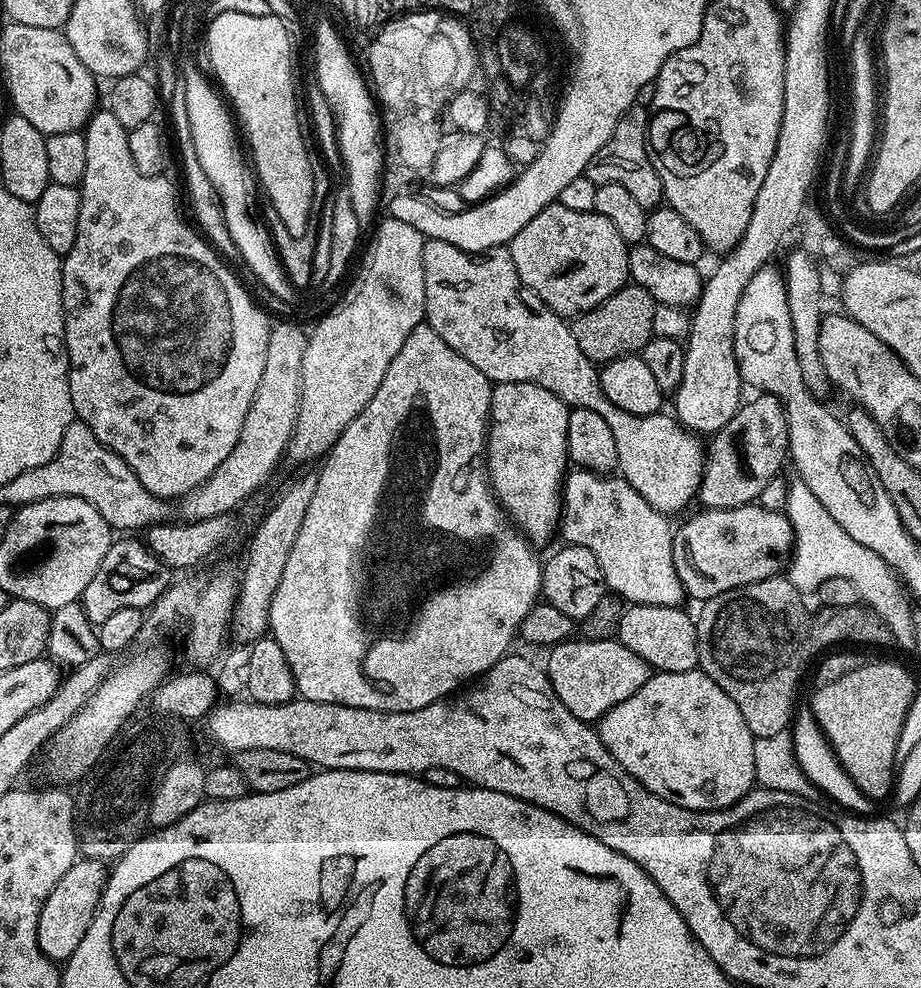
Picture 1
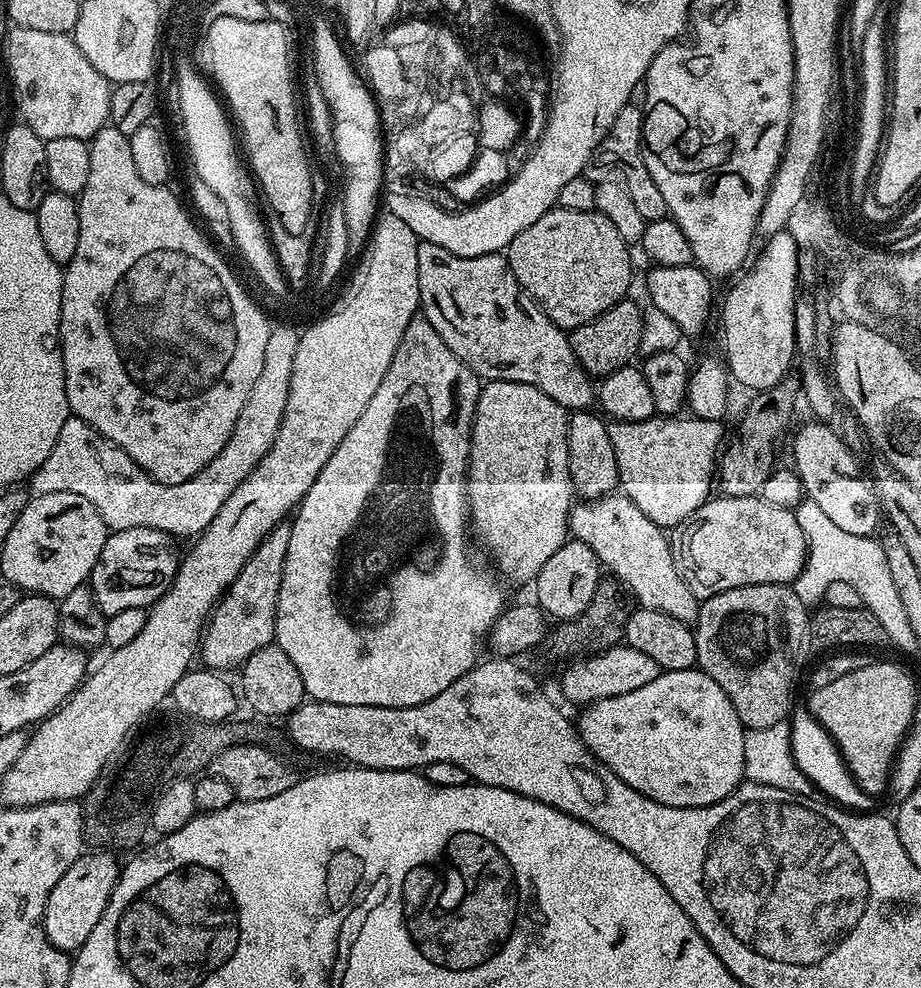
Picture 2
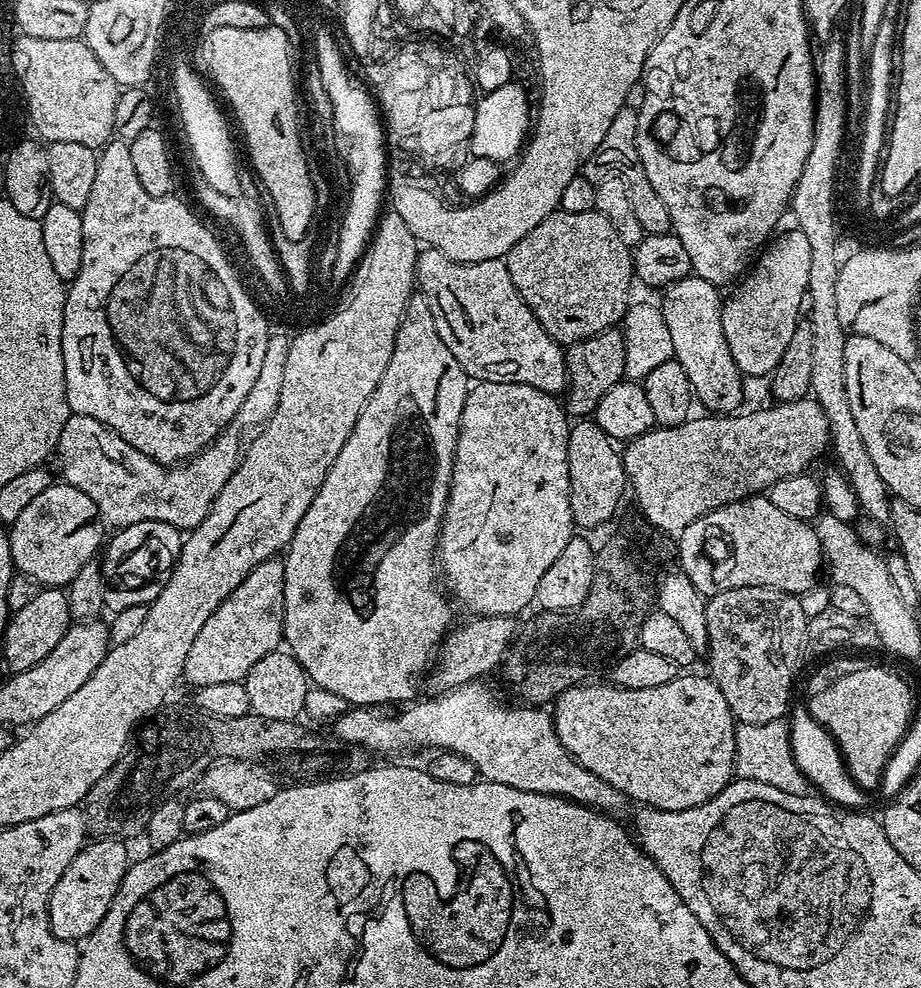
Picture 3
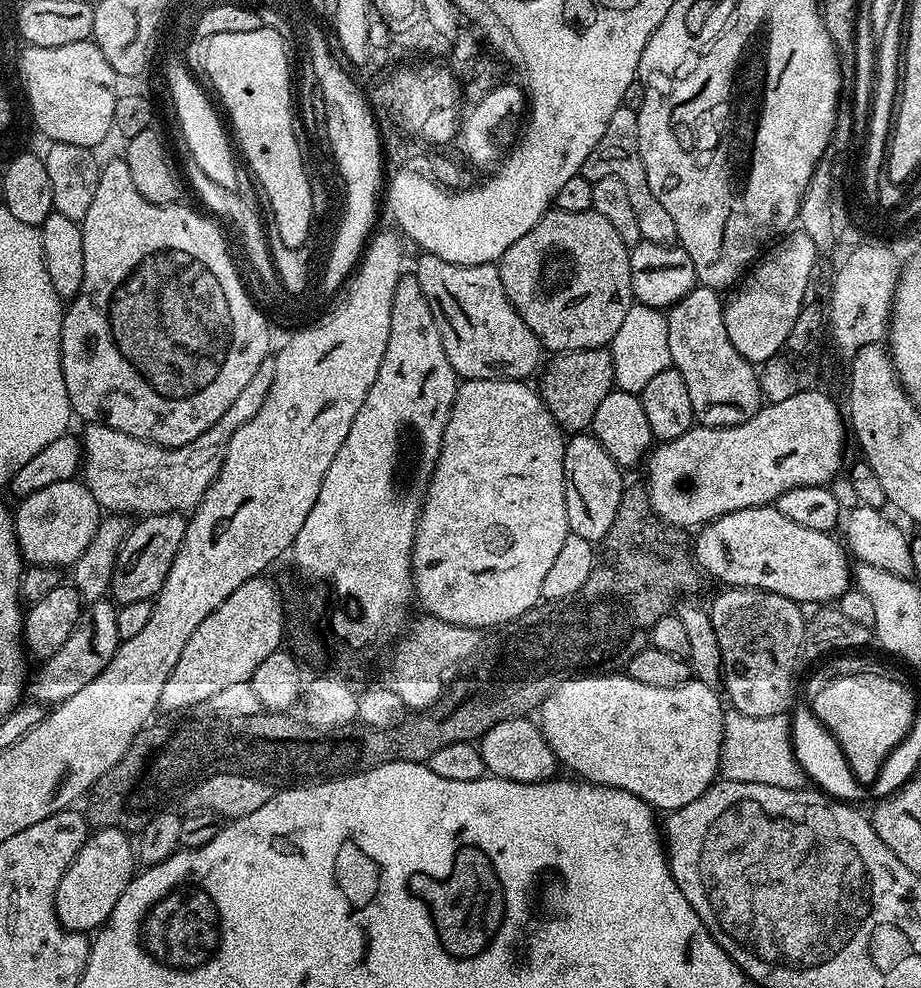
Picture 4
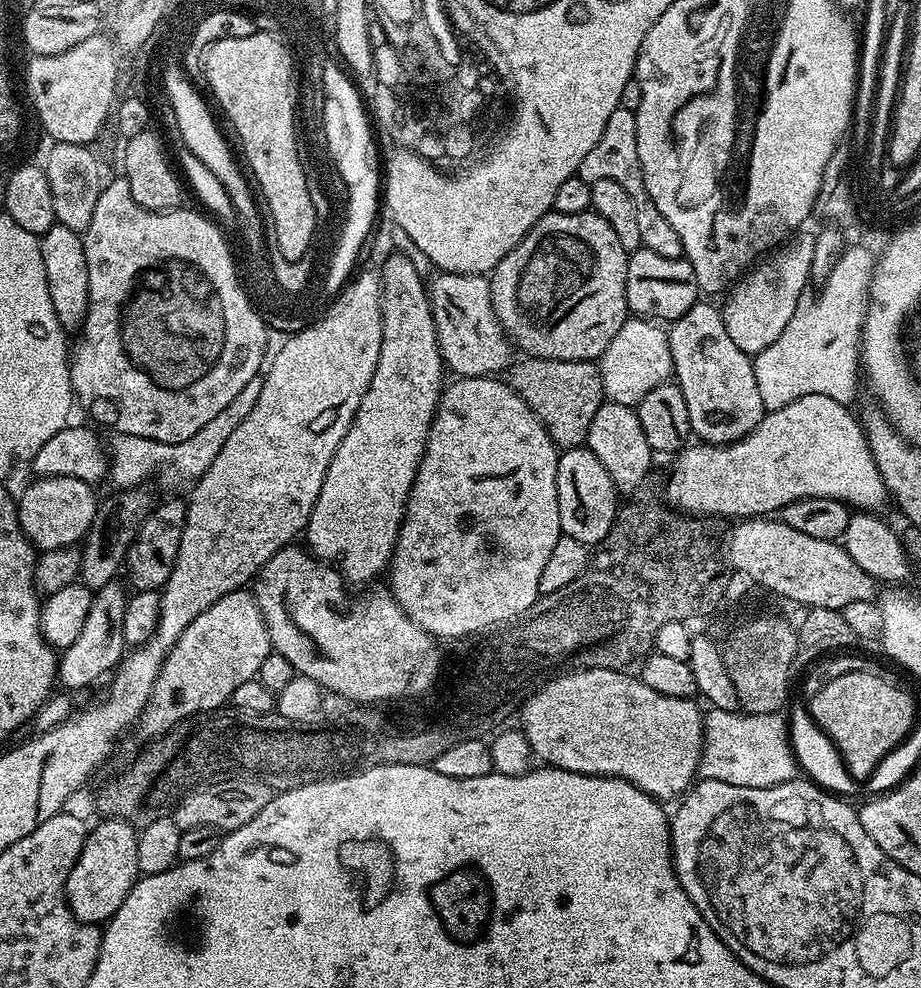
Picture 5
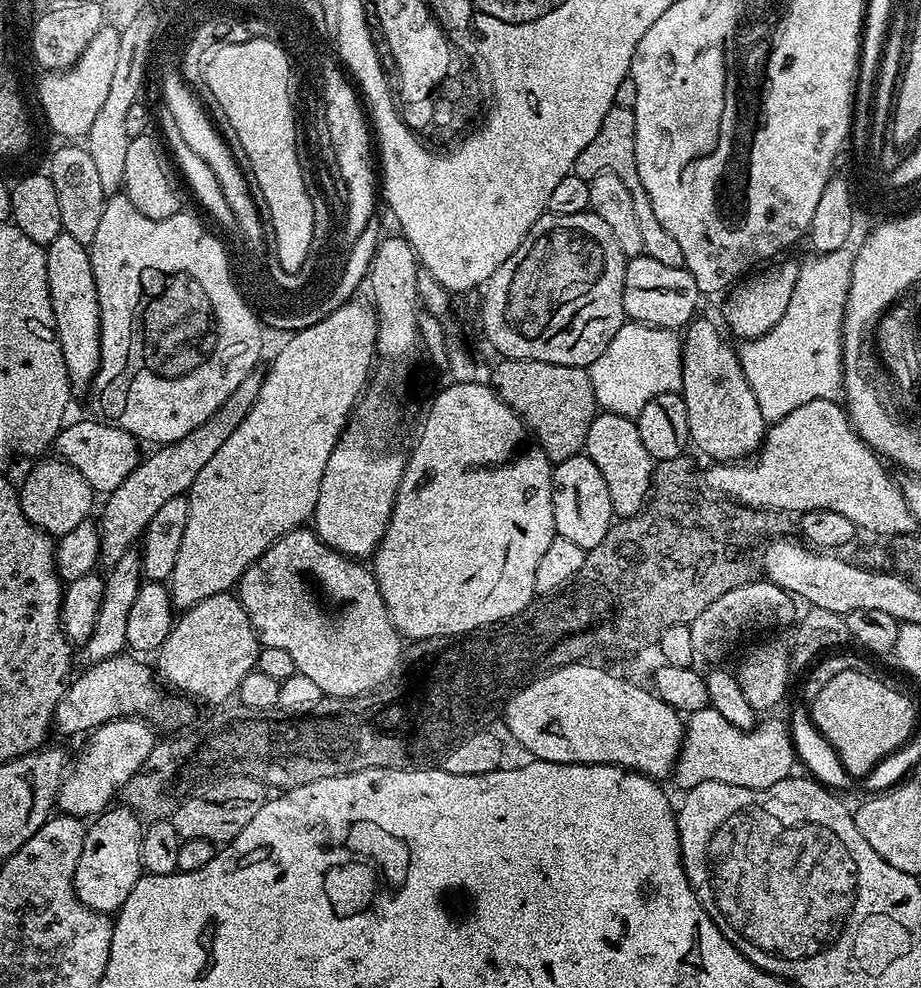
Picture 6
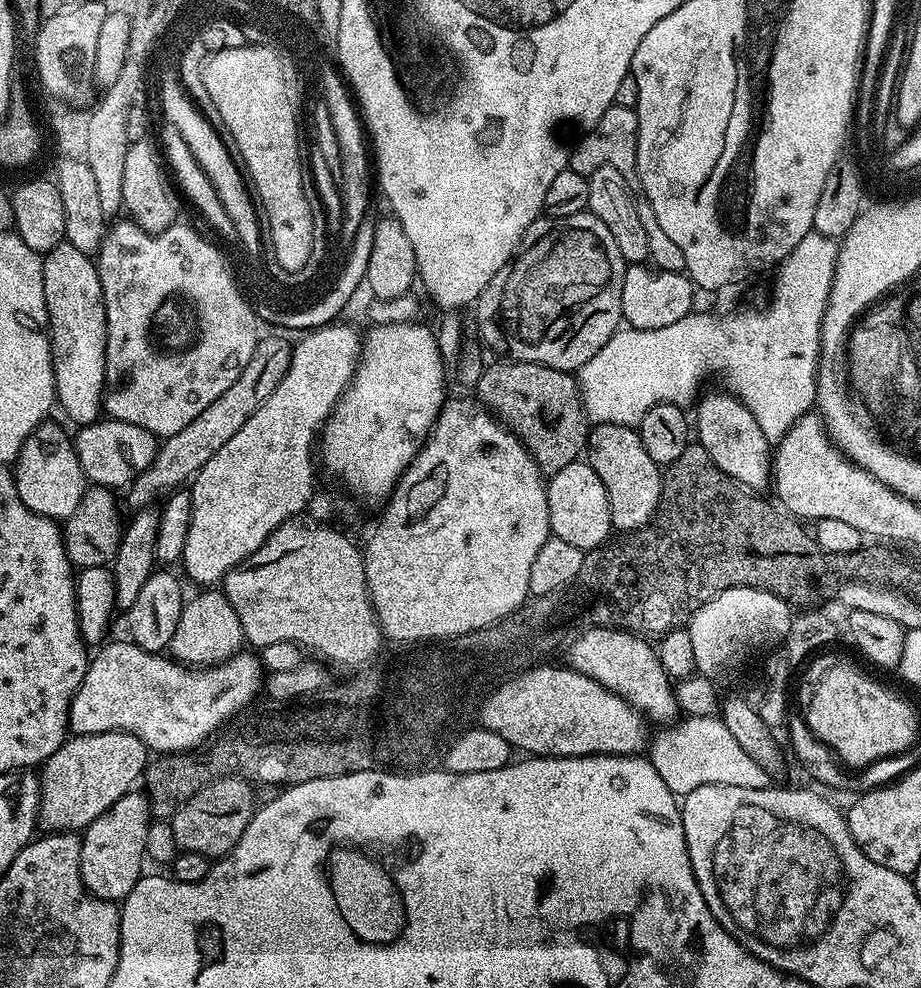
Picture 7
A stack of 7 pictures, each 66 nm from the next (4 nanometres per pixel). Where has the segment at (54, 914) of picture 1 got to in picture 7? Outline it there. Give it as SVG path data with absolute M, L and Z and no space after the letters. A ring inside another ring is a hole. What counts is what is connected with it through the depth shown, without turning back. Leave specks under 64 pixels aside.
M133 790L126 793L118 802L114 802L94 822L90 822L88 827L83 829L82 839L80 841L80 877L84 887L92 895L100 900L110 900L113 902L122 902L134 890L142 875L140 867L146 864L146 834L150 823L150 809L148 807L148 797L143 791Z

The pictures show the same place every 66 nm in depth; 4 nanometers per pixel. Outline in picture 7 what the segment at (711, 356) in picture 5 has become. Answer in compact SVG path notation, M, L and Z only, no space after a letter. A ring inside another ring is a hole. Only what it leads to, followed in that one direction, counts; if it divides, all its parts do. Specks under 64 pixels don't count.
M705 391L695 401L695 439L706 450L706 454L710 454L712 464L718 466L722 474L726 474L741 488L753 494L763 493L763 488L767 489L772 479L773 445L766 438L766 434L762 434L762 426L758 426L758 420L746 405L731 392L719 391Z

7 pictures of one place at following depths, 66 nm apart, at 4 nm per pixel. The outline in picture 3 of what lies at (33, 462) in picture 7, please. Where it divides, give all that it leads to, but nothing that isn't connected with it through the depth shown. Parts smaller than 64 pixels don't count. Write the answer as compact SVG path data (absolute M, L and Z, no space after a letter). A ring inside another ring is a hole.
M53 482L7 529L12 567L35 580L37 585L67 586L74 574L101 551L106 540L104 531L106 525L98 514L98 506L94 506L82 490L63 482Z

